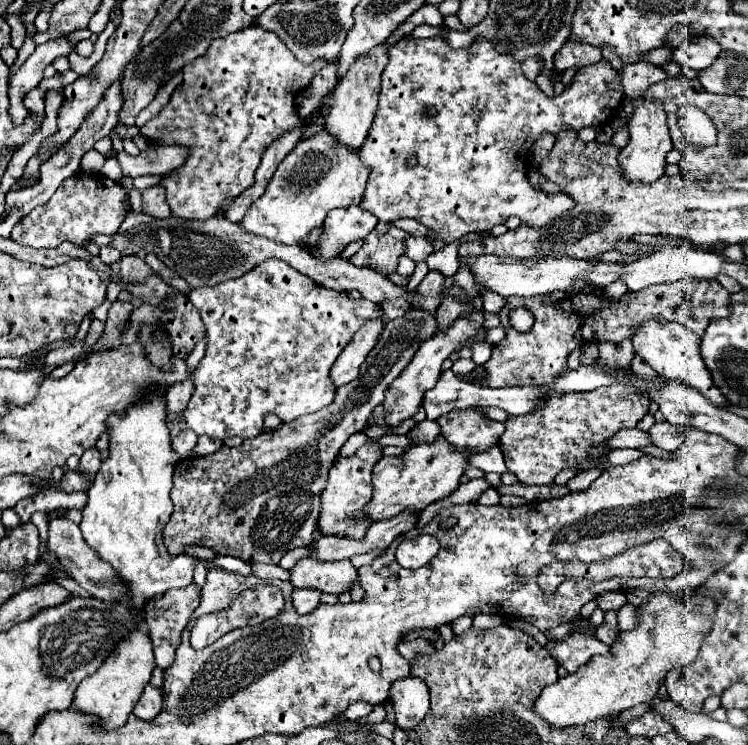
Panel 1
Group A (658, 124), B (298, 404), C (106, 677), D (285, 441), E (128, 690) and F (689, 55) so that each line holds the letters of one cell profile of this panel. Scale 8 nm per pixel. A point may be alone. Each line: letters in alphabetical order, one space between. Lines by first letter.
A
B
C E
D
F

